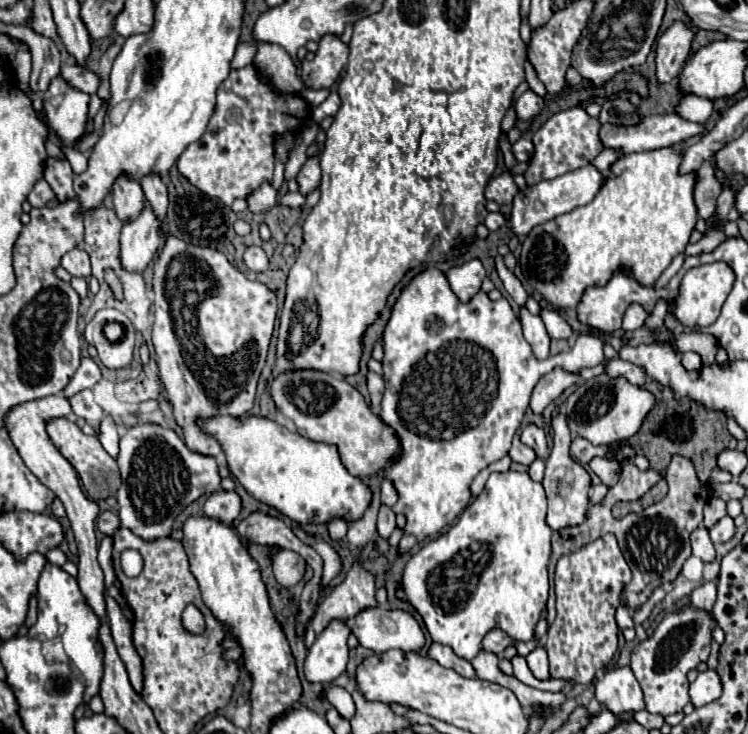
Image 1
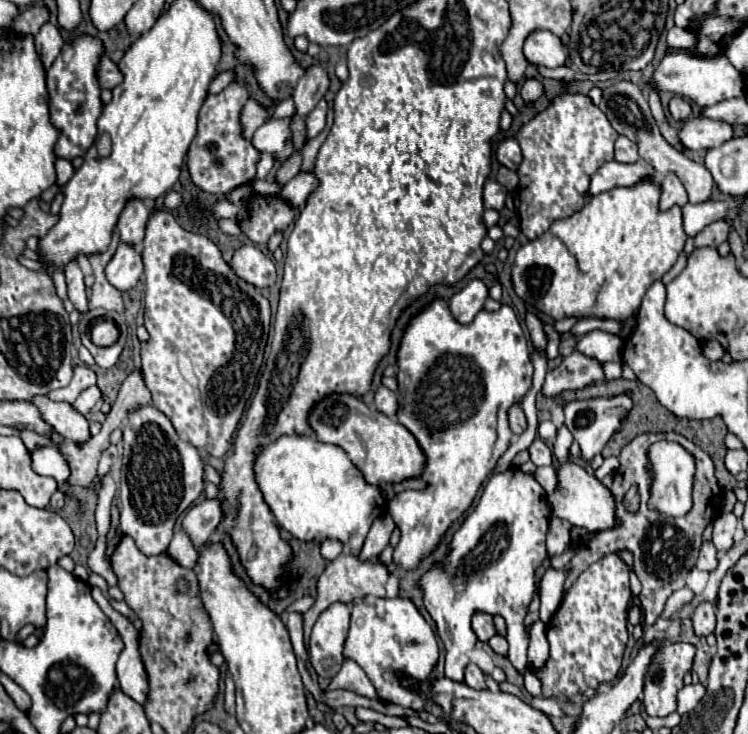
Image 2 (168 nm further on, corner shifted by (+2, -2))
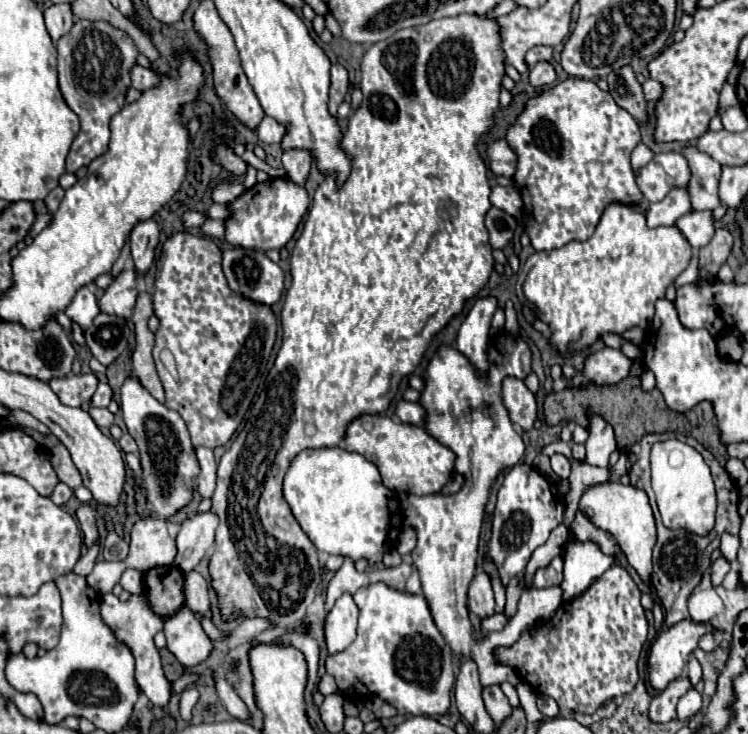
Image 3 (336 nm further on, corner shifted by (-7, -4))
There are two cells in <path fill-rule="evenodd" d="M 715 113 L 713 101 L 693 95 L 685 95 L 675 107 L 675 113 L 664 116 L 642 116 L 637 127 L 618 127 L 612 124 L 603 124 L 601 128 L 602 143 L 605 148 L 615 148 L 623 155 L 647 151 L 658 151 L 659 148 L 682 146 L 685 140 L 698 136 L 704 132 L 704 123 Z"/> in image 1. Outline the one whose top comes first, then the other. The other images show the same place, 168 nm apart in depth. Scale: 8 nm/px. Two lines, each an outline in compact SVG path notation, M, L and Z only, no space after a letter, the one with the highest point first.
M685 95L675 107L678 116L696 123L706 123L715 113L713 101L693 95Z
M669 113L664 116L642 116L641 123L637 127L618 127L612 124L603 124L600 135L605 148L615 148L619 152L623 152L623 155L626 155L630 153L658 151L659 148L676 148L678 147L676 144L682 146L685 140L702 134L704 132L704 125L704 123L686 120L678 116L677 113Z

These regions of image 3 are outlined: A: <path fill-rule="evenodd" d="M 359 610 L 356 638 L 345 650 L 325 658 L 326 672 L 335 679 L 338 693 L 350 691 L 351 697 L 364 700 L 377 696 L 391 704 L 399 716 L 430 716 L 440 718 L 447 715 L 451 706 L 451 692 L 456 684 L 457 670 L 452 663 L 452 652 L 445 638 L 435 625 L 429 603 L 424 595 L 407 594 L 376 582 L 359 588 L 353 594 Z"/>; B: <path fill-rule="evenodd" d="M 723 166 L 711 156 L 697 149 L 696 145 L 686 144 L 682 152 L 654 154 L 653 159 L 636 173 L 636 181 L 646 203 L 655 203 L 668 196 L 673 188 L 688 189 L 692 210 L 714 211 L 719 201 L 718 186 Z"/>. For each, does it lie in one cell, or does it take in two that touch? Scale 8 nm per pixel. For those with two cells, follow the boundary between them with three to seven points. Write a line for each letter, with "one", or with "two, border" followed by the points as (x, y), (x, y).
A: one
B: two, border (682, 152), (688, 162), (691, 174), (688, 188)

